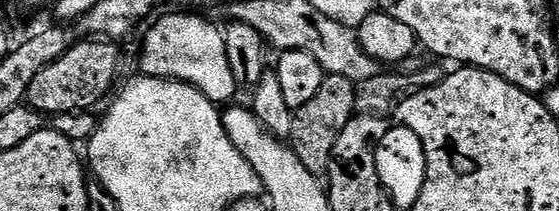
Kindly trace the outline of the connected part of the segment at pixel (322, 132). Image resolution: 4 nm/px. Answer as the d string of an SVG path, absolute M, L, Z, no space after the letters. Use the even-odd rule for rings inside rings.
M327 75L319 92L306 105L301 105L295 111L289 146L297 153L301 165L305 165L305 169L309 169L309 173L320 177L328 174L334 145L337 144L341 131L345 129L357 111L355 89L356 84L349 82L345 77Z

